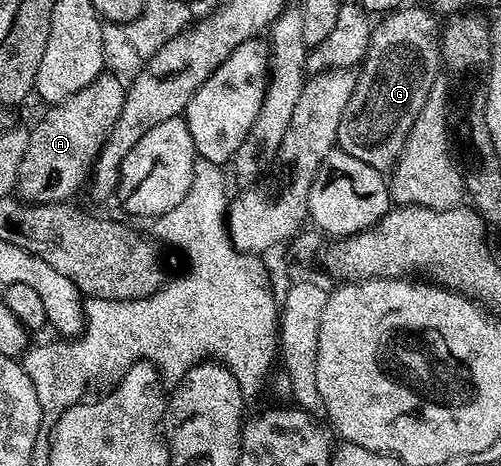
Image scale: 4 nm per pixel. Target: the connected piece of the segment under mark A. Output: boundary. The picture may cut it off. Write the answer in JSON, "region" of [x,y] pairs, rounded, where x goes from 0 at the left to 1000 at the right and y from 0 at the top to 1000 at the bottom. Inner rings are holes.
{"region":[[[208,155],[176,189],[160,189],[152,206],[102,225],[84,262],[64,270],[48,343],[40,343],[40,369],[32,384],[34,423],[54,438],[80,433],[128,433],[178,384],[196,328],[216,300],[232,258],[240,258],[240,232],[248,232],[251,185],[234,159]]]}

